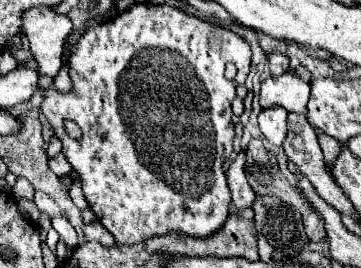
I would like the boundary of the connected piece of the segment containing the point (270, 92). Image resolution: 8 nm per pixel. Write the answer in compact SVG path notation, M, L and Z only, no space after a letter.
M290 70L278 78L270 76L262 82L262 90L260 90L262 108L272 104L282 104L288 112L306 114L308 98L310 98L308 82L304 82Z

